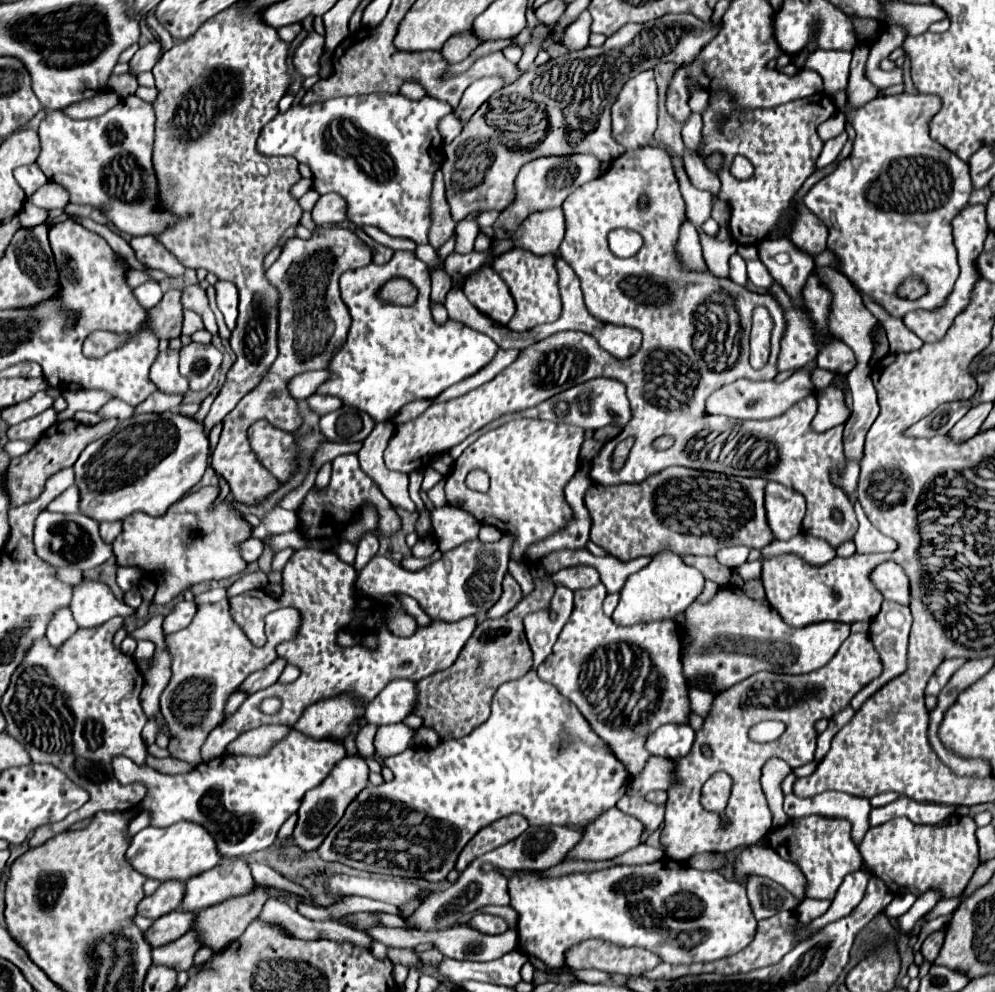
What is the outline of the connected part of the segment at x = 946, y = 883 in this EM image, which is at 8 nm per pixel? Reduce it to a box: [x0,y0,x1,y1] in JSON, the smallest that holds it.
[859,816,979,898]

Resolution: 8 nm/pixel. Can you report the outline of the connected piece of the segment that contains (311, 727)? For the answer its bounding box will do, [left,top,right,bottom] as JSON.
[295,694,367,738]

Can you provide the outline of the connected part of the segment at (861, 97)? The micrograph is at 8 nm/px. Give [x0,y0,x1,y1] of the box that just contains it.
[847,44,879,108]

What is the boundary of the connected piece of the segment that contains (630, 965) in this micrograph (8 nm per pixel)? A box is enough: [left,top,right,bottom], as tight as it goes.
[567,940,661,976]

